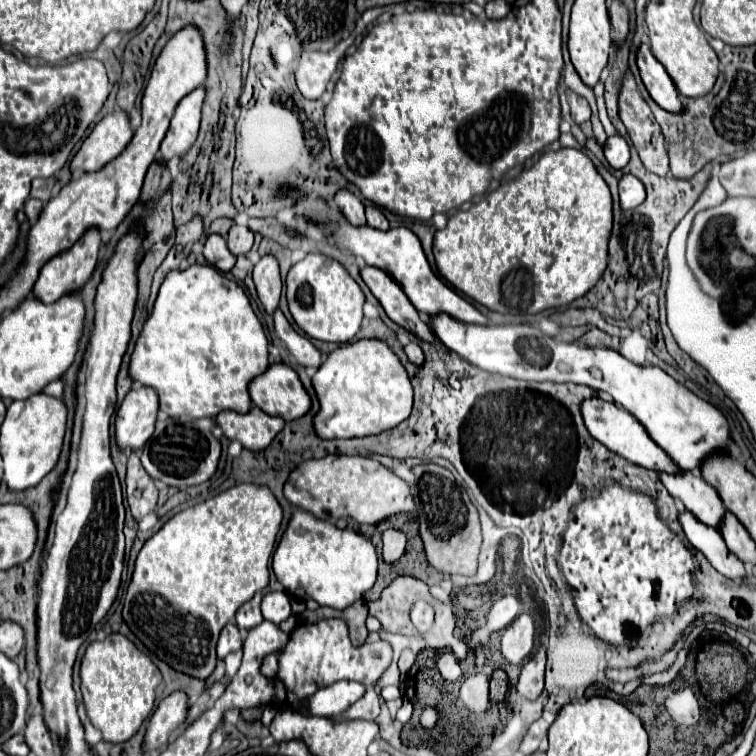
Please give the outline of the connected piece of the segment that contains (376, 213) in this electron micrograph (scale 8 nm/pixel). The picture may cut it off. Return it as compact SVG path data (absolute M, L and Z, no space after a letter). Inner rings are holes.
M366 207L366 219L368 219L368 225L374 227L374 229L380 229L380 231L388 231L388 219L384 217L384 213L378 209L378 207Z

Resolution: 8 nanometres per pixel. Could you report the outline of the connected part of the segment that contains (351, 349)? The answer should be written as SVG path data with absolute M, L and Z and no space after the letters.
M360 339L334 349L312 377L312 387L320 403L320 409L314 415L314 431L320 439L350 439L376 435L396 427L412 411L412 385L406 375L406 369L392 353L392 349L384 341L376 339Z

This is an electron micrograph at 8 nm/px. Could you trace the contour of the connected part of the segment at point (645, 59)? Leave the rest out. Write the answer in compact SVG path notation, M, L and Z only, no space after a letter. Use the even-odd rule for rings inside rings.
M640 45L636 53L636 65L640 69L642 83L646 85L650 97L666 111L682 111L682 101L678 99L678 91L668 77L666 69L654 59L648 45Z

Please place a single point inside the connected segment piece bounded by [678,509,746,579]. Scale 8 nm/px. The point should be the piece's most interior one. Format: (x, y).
(706, 539)

